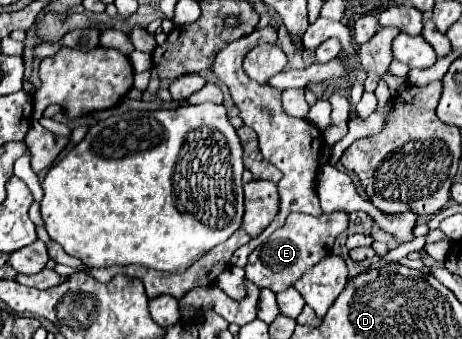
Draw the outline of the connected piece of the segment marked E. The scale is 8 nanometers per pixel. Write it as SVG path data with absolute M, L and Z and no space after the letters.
M291 213L283 227L279 227L265 245L257 247L249 255L249 263L245 265L245 277L255 283L259 289L269 287L273 293L279 293L291 287L309 267L321 261L325 255L331 253L333 241L339 233L343 233L349 225L347 213L329 213L329 215L305 215L305 213Z

